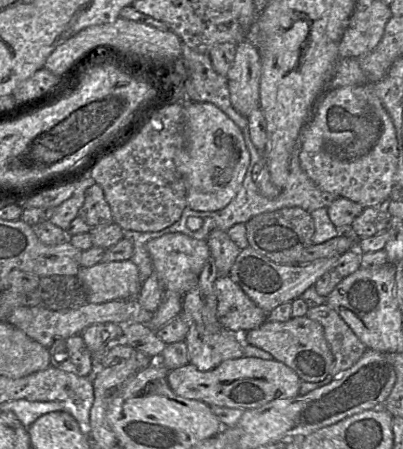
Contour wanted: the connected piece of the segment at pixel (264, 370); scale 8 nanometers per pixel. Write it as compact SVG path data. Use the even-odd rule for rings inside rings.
M254 357L228 359L208 371L201 371L188 363L169 371L166 380L173 392L181 397L199 400L209 406L243 411L259 408L274 400L294 397L299 394L302 382L285 364L274 359L263 360Z

